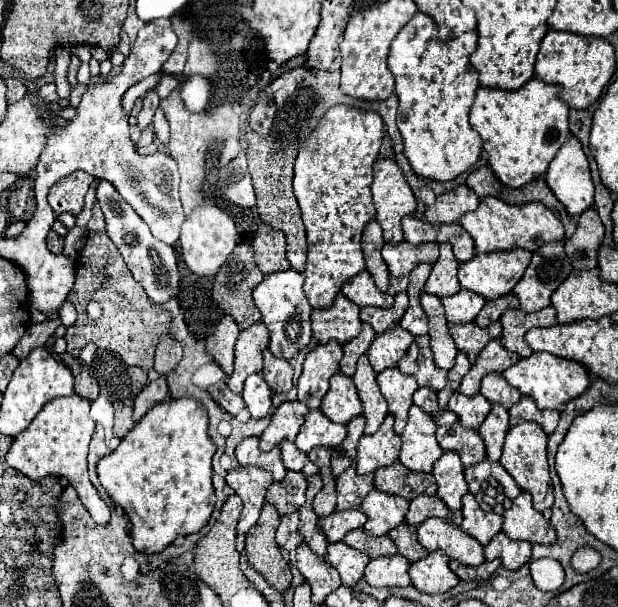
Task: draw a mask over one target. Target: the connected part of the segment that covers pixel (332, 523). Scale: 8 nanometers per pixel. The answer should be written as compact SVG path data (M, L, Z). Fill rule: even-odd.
M351 508L351 510L335 510L333 514L319 518L319 528L325 532L329 542L339 542L347 532L361 528L365 524L365 514L361 508Z

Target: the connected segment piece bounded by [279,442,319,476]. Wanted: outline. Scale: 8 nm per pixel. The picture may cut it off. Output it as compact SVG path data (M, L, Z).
M281 442L281 454L283 454L283 464L287 470L297 470L303 474L317 474L319 466L315 466L307 454L299 452L299 448L293 442Z

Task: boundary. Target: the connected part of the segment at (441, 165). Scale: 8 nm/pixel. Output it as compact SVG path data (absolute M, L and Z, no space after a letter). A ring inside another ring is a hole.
M417 12L393 38L389 48L389 68L395 76L395 92L399 96L399 110L397 110L397 126L405 142L405 156L417 176L429 180L453 180L465 170L469 170L483 148L483 140L479 132L469 124L469 108L473 104L475 90L479 86L477 70L471 66L469 56L477 50L477 32L469 30L461 38L443 42L437 36L435 20L429 14Z

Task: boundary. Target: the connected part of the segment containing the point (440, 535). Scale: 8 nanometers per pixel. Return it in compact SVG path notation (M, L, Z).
M429 518L419 526L419 542L427 550L443 550L449 558L459 560L467 566L479 566L485 560L483 546L471 538L465 530L449 524L443 518Z

